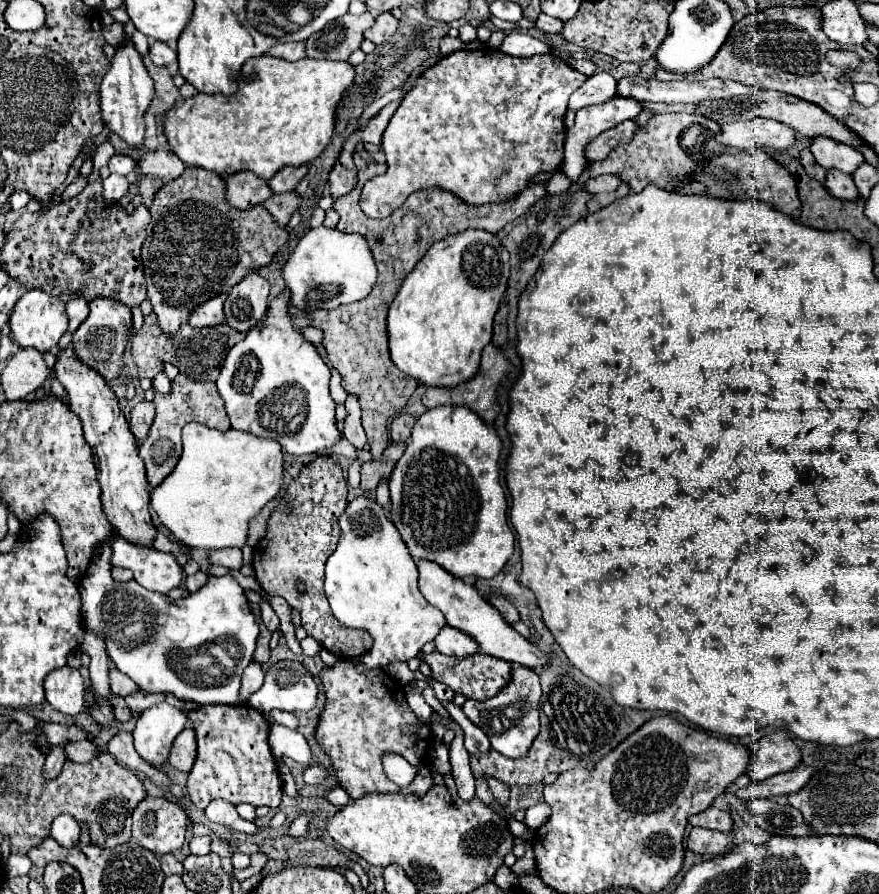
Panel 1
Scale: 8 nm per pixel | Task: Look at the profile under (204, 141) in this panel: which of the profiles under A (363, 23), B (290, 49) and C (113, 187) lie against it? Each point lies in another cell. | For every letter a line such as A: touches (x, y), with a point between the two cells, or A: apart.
A: touches (326, 59)
B: touches (284, 58)
C: apart

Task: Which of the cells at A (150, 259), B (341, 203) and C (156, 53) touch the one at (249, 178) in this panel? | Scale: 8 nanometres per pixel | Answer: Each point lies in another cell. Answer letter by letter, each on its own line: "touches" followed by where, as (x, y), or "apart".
A: touches (234, 206)
B: apart
C: apart

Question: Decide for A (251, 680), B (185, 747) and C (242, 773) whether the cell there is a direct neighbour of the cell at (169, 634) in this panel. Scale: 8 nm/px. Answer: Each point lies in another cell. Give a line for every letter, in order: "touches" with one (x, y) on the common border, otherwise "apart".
A: touches (240, 681)
B: apart
C: touches (217, 704)

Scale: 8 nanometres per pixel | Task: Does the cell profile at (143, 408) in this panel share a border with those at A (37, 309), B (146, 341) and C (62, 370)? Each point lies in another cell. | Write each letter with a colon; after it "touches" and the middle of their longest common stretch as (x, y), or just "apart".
A: apart
B: apart
C: touches (131, 430)

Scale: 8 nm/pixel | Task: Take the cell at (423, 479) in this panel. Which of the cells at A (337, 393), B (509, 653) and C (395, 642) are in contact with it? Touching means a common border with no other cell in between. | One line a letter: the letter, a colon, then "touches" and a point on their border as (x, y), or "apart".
A: apart
B: touches (442, 567)
C: touches (403, 540)

